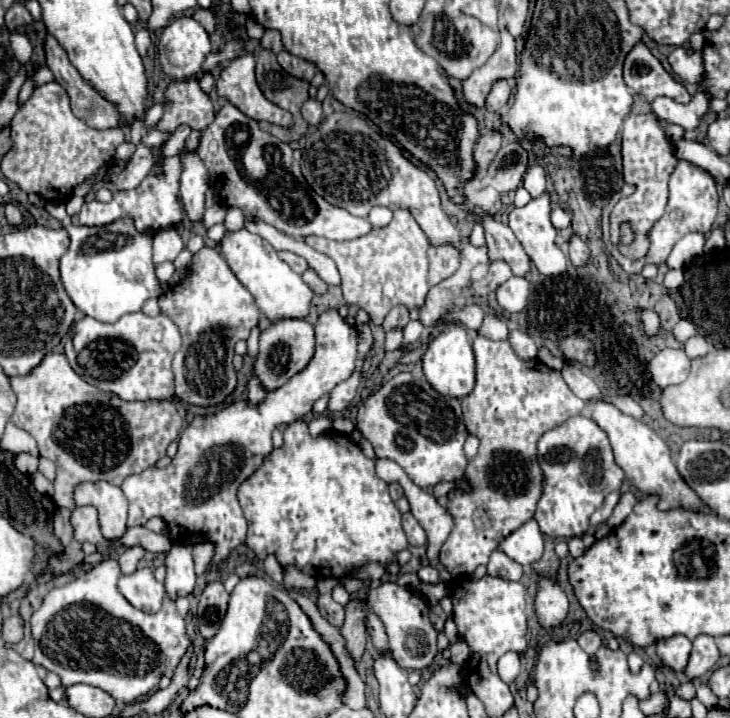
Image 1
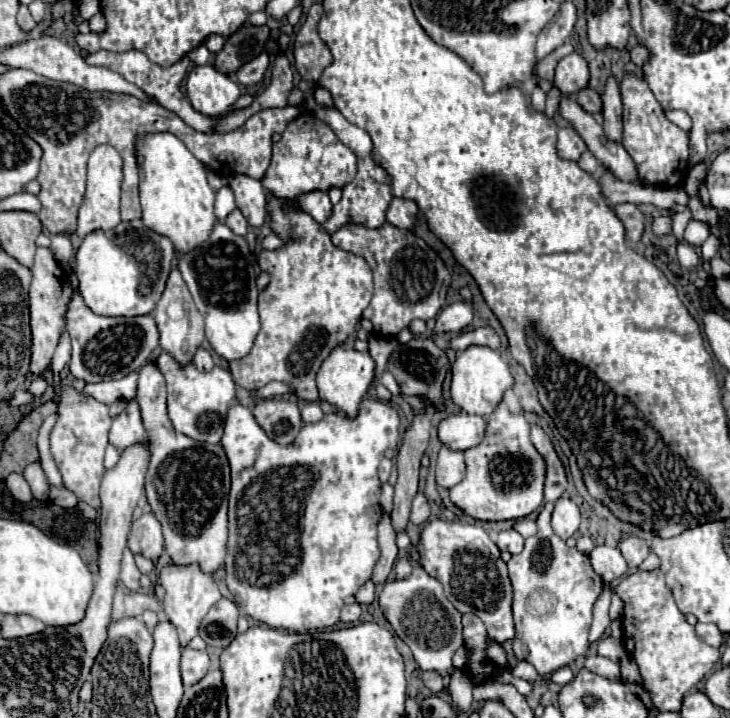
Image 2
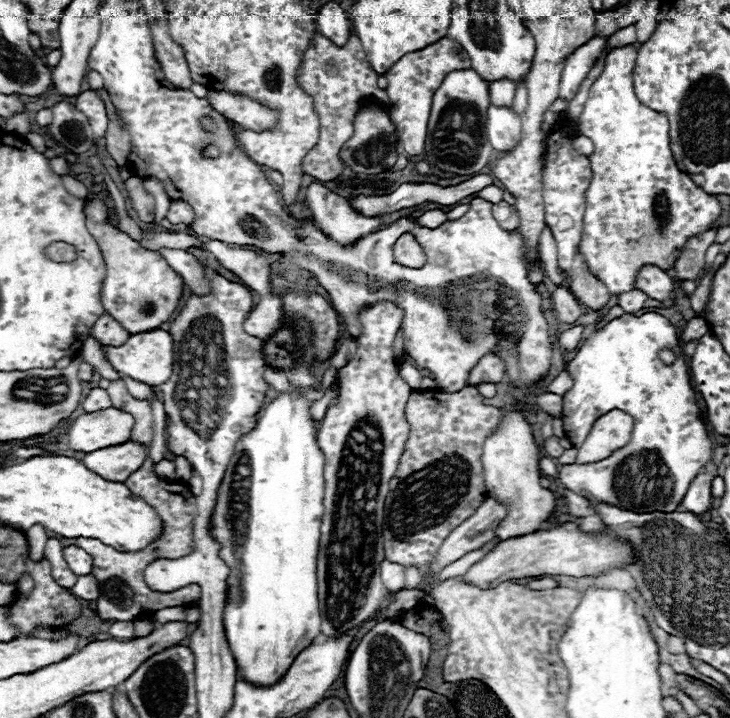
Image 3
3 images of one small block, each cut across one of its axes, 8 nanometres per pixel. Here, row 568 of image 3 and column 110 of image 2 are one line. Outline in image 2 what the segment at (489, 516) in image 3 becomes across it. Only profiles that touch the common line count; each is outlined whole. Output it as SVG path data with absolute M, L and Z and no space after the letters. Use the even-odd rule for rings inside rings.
M130 400L128 406L112 420L110 430L110 442L124 450L126 446L132 446L132 442L142 442L146 438L146 430L140 416L140 406L136 400Z

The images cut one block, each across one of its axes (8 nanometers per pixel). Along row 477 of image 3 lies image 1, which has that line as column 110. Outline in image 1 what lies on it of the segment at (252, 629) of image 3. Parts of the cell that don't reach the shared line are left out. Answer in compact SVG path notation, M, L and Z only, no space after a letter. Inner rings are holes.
M120 218L114 224L96 226L96 228L72 226L72 224L64 224L64 228L70 234L70 248L60 260L62 284L66 294L74 302L74 306L82 310L86 316L98 322L116 322L124 314L138 312L148 298L162 294L154 274L154 264L152 264L152 236L138 232L130 218Z

